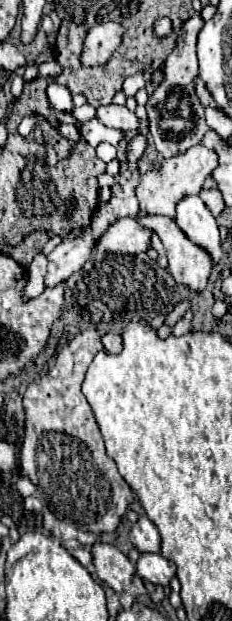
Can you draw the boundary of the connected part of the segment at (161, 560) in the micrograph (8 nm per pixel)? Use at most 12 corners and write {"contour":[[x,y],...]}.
{"contour":[[143,553],[137,577],[167,587],[175,565],[157,553]]}

